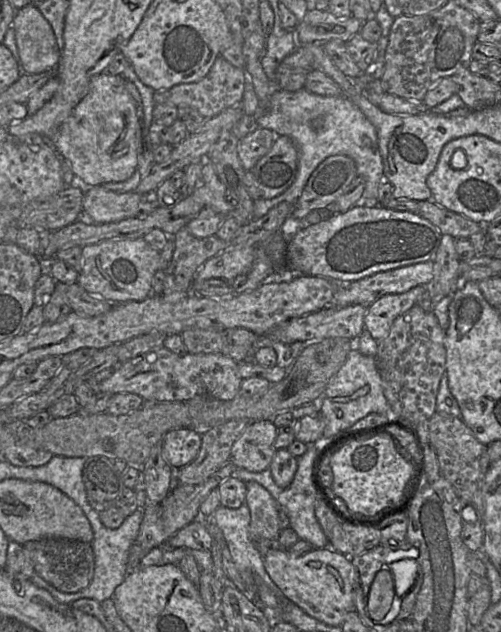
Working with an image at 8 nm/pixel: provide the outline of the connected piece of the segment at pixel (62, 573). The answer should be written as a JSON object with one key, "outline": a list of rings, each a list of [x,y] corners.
{"outline":[[[44,538],[23,544],[32,561],[34,572],[64,593],[76,593],[86,588],[94,573],[94,553],[91,543],[77,540]]]}

